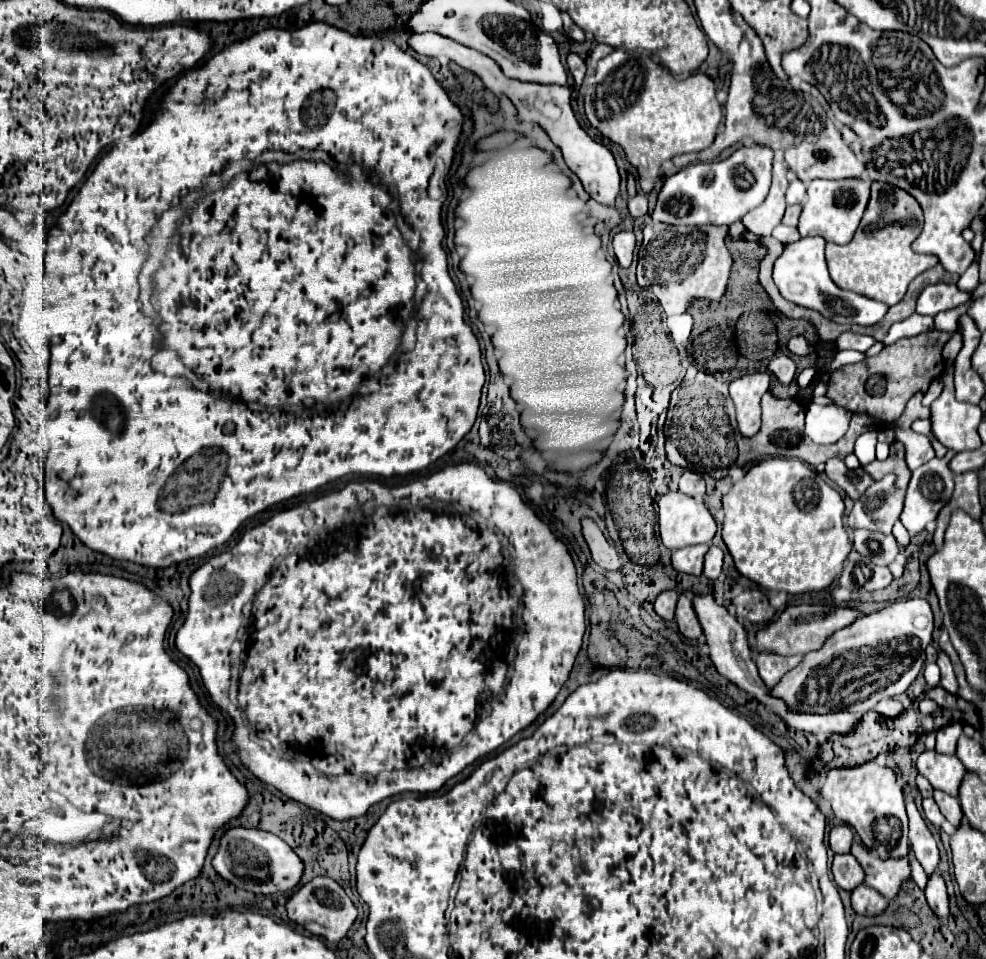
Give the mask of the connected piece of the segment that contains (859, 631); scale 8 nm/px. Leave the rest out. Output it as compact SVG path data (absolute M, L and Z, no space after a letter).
M914 598L888 604L878 612L862 616L850 628L836 632L818 652L808 652L800 666L770 688L770 696L784 700L792 712L820 714L820 708L822 712L834 712L862 702L870 694L898 682L908 670L912 684L924 666L924 650L932 642L932 630L934 616L926 600Z

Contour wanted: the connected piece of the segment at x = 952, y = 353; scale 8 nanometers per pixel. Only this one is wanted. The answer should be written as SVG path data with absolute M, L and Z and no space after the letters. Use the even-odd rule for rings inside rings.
M952 334L952 338L946 342L944 352L942 352L944 360L946 360L948 364L954 362L954 358L956 358L958 352L960 352L960 348L962 348L962 336L960 336L960 334Z

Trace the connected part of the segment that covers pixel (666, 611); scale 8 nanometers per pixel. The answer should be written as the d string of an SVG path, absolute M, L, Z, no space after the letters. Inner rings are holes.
M664 590L656 596L654 600L654 612L662 618L662 620L674 620L674 608L676 608L676 600L678 594L674 590Z

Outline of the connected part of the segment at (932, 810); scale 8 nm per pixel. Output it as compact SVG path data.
M924 798L922 806L924 806L924 814L926 814L926 818L928 818L934 826L942 826L942 824L946 822L946 818L942 816L942 812L940 812L938 804L934 802L934 798Z

